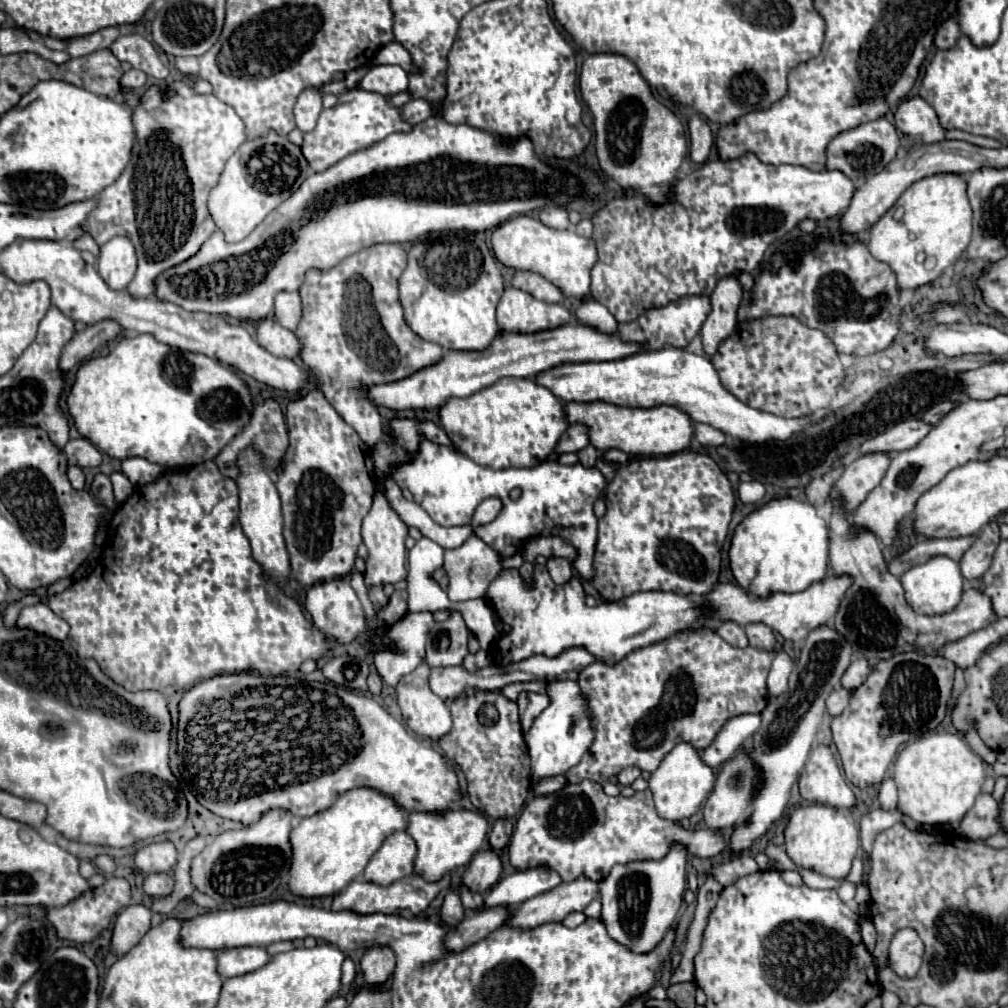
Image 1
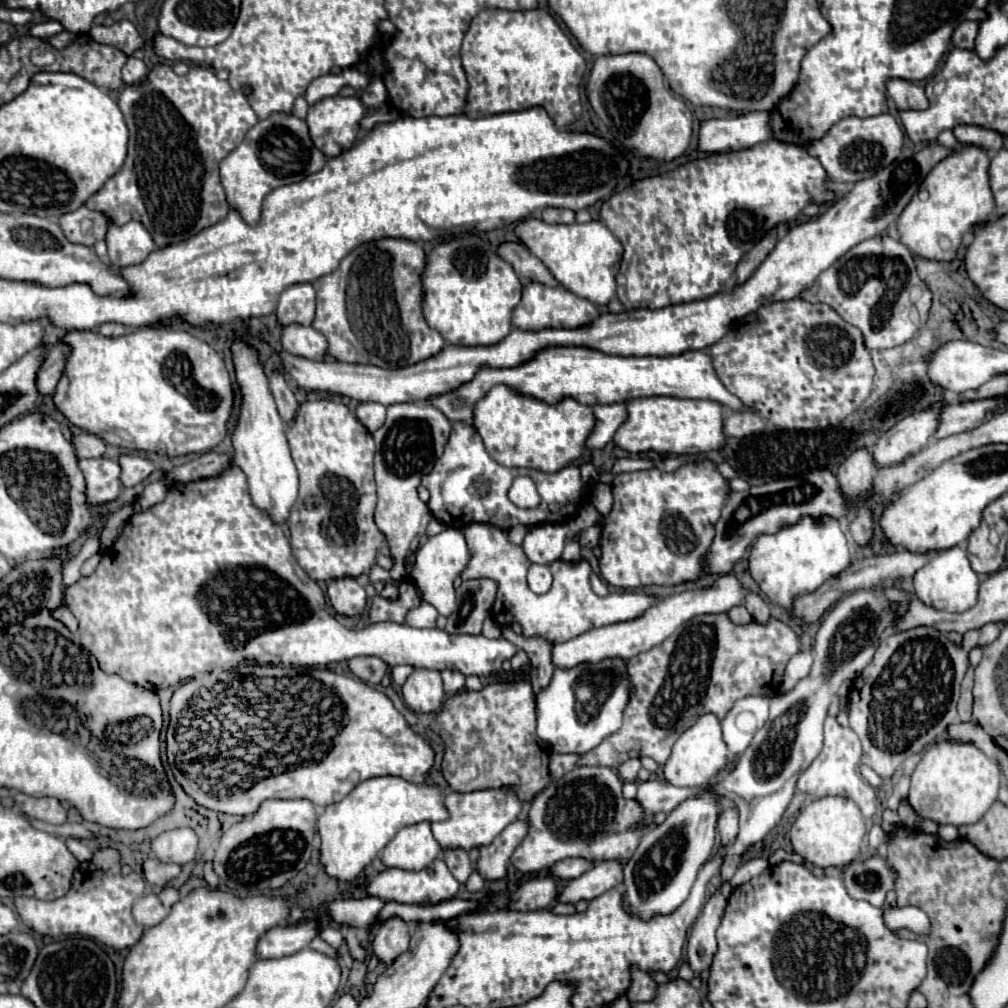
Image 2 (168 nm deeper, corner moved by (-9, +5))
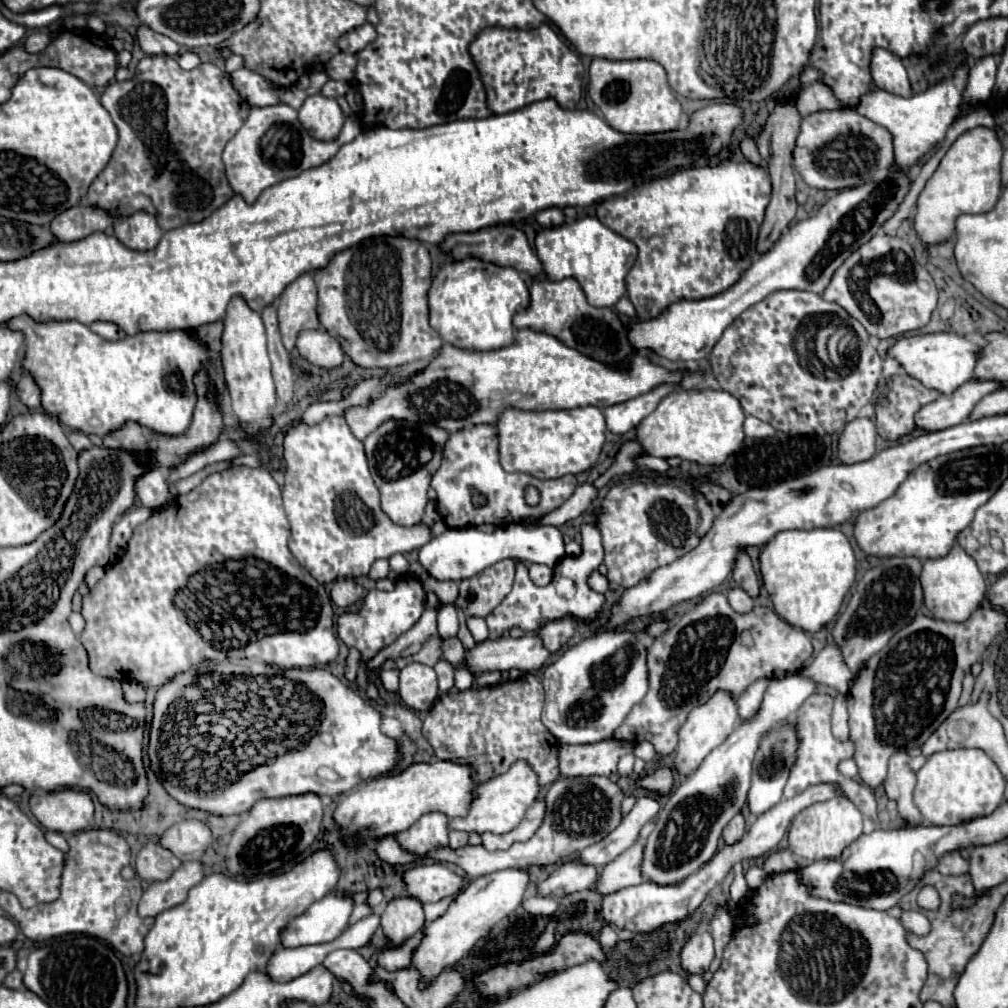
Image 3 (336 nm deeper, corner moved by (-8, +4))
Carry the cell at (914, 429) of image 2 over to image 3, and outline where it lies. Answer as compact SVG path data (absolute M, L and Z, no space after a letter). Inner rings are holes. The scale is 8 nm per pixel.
M969 382L957 388L951 394L941 394L935 402L925 404L915 414L915 424L921 432L939 432L951 426L965 422L975 408L975 404L987 396L989 392L997 390L1001 384L997 382Z

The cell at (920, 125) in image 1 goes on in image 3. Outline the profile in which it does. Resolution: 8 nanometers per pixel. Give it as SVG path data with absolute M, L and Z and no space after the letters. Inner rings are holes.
M877 48L873 52L871 76L873 76L873 82L879 90L885 90L889 94L897 94L903 98L909 98L915 94L903 62L887 50Z

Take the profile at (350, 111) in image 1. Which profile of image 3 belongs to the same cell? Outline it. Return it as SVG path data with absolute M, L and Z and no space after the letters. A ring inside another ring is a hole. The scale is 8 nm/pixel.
M321 94L309 96L299 108L299 120L303 128L315 140L331 142L339 138L339 132L345 124L345 112L341 110L335 98L327 98Z

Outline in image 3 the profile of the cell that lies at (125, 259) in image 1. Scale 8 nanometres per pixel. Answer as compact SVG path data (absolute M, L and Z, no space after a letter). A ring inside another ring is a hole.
M137 212L129 218L117 218L113 222L113 230L115 230L115 238L123 246L137 252L153 250L163 236L163 230L147 212Z

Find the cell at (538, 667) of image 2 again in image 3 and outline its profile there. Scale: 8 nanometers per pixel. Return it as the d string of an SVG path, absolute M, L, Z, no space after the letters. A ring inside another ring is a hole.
M565 618L565 620L557 620L557 622L549 622L545 624L537 636L541 638L543 646L555 654L561 650L561 646L565 642L569 642L569 638L575 634L575 620L573 618Z

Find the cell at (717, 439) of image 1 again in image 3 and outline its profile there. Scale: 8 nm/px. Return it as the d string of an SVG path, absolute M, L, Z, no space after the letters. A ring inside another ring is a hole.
M745 416L743 430L745 430L745 436L747 438L767 438L767 436L773 436L775 434L775 428L773 426L761 422L755 416Z

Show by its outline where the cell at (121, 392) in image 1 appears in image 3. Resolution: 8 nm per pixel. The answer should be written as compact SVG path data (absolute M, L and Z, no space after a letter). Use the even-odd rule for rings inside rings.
M19 316L17 320L9 320L7 326L21 328L21 332L25 332L27 348L23 366L27 372L31 372L41 388L43 408L57 416L61 424L85 434L97 434L101 438L113 430L123 428L127 422L137 422L139 426L145 426L163 436L185 434L197 402L193 376L201 368L211 368L213 364L209 348L187 330L139 332L135 336L125 336L117 342L111 342L75 320L33 324L29 316Z

